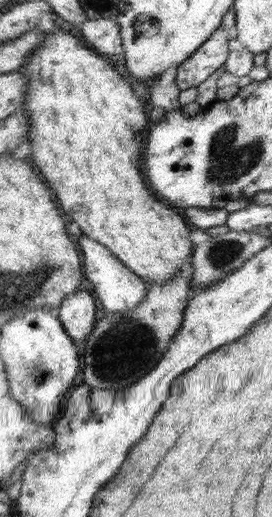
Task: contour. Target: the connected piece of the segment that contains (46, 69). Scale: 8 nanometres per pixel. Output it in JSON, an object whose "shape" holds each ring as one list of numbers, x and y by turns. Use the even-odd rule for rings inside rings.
{"shape":[[55,27,54,30,45,32,47,33,47,38,38,45,38,48,34,48,34,52,30,52,26,64,20,69,23,73,22,75,28,79,28,88,23,101,23,109,27,111,26,115,28,115,28,121,30,121,28,142,32,145,32,159,29,161,36,163,36,167,44,175,46,183,54,191,58,191,56,195,58,195,64,211,80,225,80,229,84,231,84,235,107,247,130,271,133,271,149,285,156,283,158,285,164,285,167,281,175,278,175,275,182,269,182,265,186,263,186,259,193,252,194,246,192,239,190,239,190,230,191,228,194,229,194,227,187,221,181,210,177,210,169,204,161,202,153,195,143,174,142,151,144,142,147,139,145,134,148,132,147,127,149,127,150,123,146,119,143,102,132,92,132,87,128,81,110,65,107,57,95,53,83,43,83,40,79,40,61,28]]}

